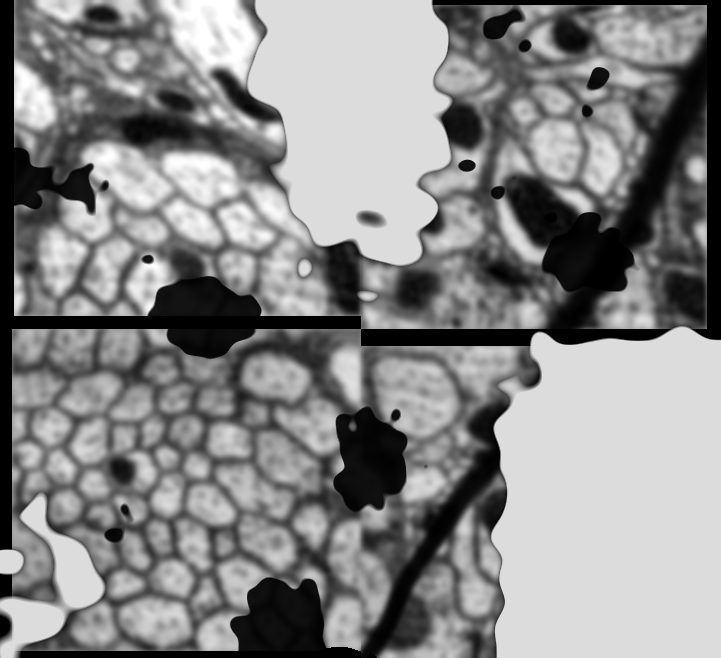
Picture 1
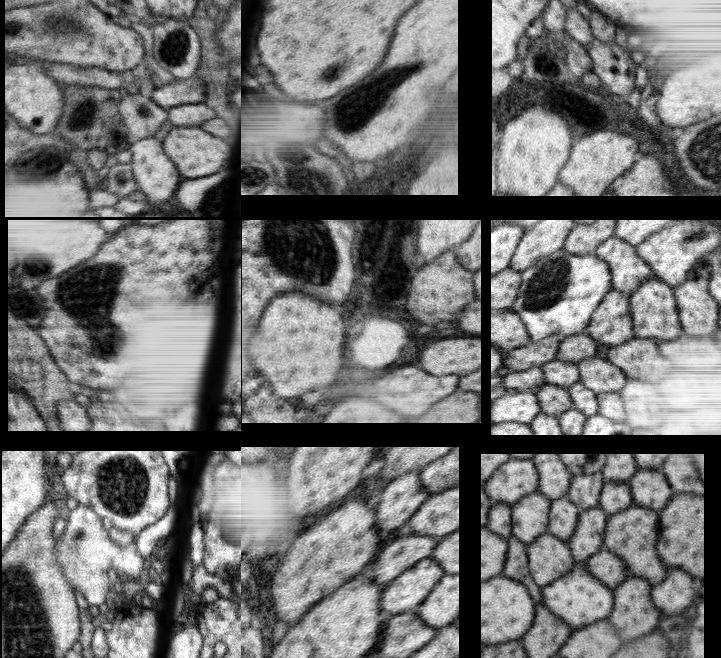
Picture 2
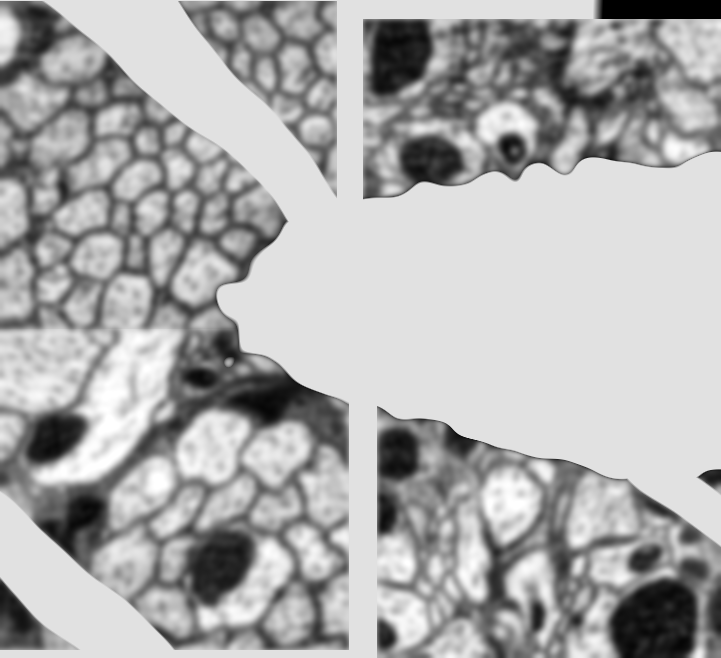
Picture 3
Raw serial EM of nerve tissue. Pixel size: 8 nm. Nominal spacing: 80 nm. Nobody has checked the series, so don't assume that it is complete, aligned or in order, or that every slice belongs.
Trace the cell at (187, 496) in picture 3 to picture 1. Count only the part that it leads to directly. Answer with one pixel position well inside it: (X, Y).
(242, 227)

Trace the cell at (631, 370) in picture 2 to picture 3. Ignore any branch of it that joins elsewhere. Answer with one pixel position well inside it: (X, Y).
(300, 19)

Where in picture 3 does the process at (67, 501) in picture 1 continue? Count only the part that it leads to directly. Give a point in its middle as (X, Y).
(316, 129)

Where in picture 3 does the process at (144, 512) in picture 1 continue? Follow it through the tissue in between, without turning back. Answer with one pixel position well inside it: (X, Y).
(212, 175)

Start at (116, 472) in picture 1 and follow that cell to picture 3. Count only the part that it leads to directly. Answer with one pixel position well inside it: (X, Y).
(205, 147)

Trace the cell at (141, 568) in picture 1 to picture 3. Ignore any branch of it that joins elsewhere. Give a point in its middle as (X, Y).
(215, 216)

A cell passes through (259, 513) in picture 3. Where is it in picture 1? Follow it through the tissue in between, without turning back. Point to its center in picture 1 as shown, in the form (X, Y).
(149, 231)

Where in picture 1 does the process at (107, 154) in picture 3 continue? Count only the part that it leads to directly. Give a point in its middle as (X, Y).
(249, 491)

